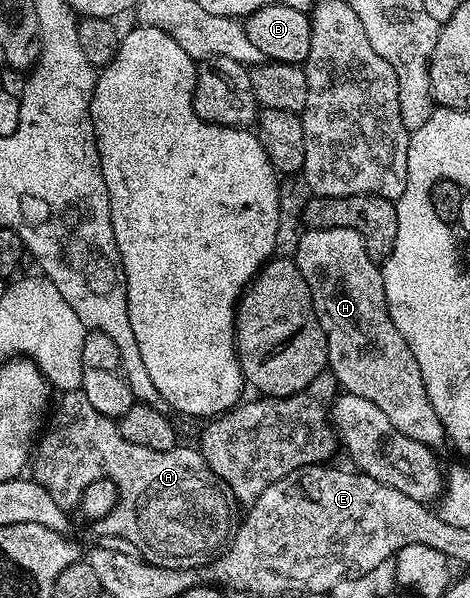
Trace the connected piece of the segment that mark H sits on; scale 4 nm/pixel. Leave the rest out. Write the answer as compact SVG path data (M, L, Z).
M345 227L304 228L302 232L295 245L293 260L309 287L315 314L321 323L323 334L327 337L327 363L330 373L346 392L361 395L361 399L369 399L369 403L385 411L389 423L393 423L393 427L397 427L401 435L409 435L409 439L417 439L417 443L438 450L439 444L445 441L443 424L441 419L437 419L437 411L433 411L433 403L425 391L421 367L417 367L417 359L413 359L413 351L409 351L392 310L391 313L387 310L389 294L383 286L380 266L365 247L365 239L361 239L357 231Z

